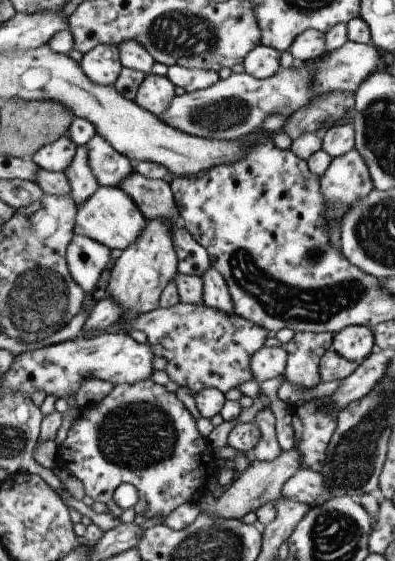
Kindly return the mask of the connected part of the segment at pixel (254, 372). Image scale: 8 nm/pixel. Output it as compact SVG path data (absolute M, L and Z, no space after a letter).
M262 345L249 358L249 369L251 378L258 384L276 378L283 374L287 352L284 345L280 347L265 347Z

